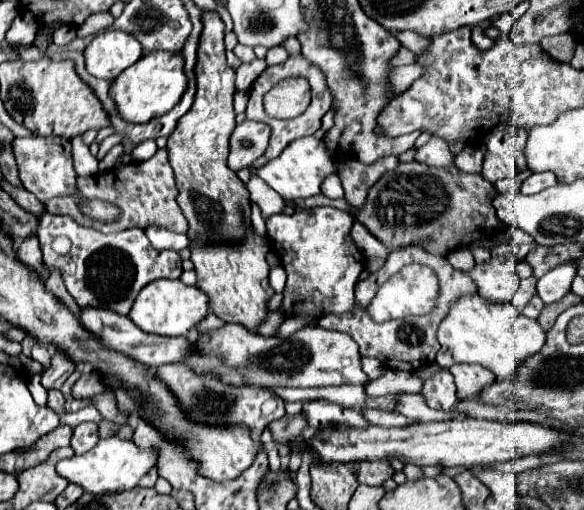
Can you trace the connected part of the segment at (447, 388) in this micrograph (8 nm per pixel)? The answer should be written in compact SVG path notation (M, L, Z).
M448 370L436 372L432 378L424 382L422 396L426 398L426 403L430 408L452 411L458 402L452 374Z

